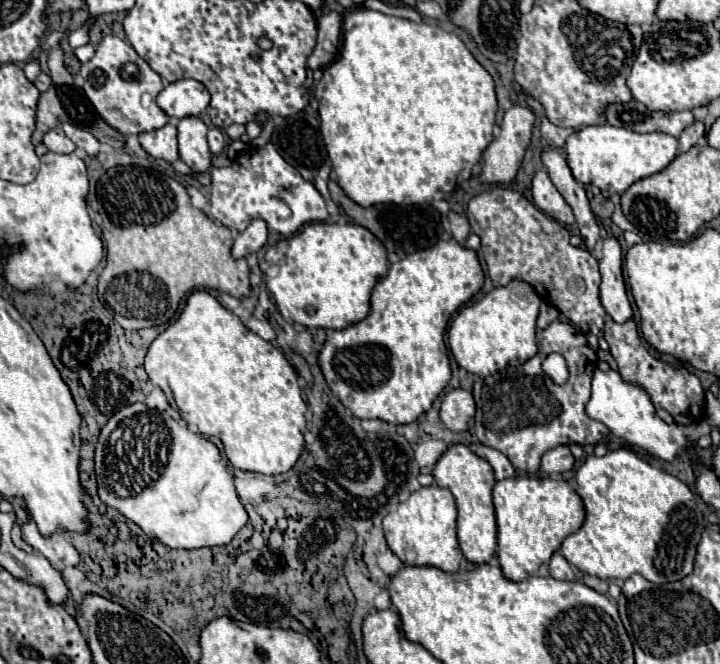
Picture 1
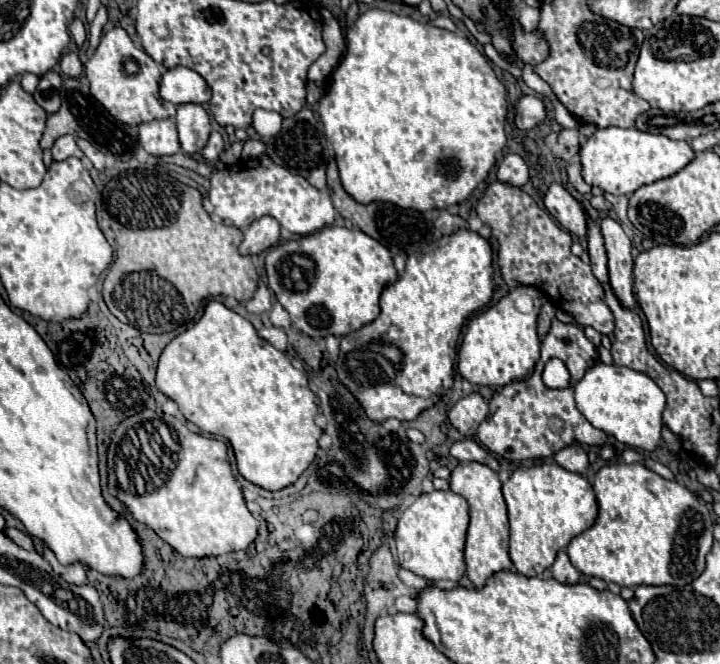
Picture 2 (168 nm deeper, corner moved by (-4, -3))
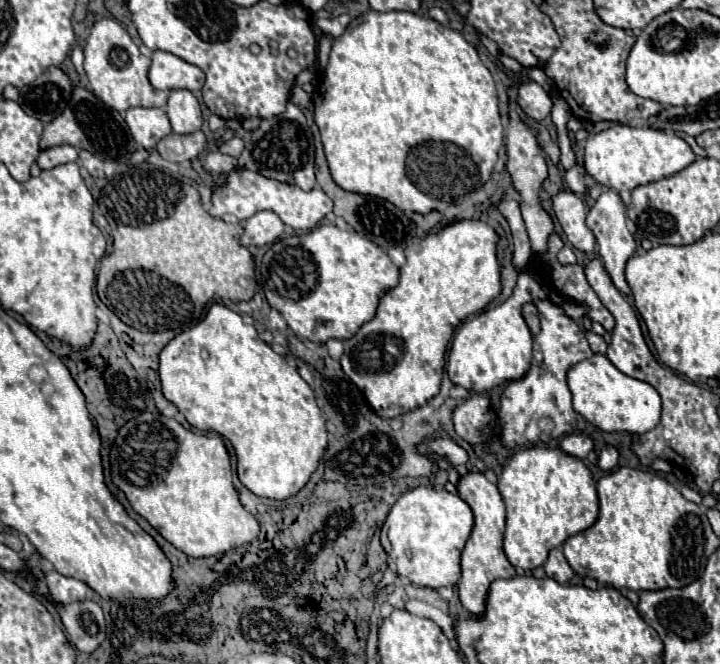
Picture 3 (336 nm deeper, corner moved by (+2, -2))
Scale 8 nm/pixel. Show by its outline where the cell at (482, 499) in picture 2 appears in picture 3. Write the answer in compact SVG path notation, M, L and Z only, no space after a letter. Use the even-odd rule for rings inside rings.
M467 473L461 477L459 497L471 507L475 515L475 527L471 537L461 553L461 581L459 581L459 599L461 605L469 611L471 617L479 617L485 613L485 601L489 593L489 585L495 579L511 579L515 577L515 567L503 553L503 531L505 531L505 503L497 485L487 481L483 473Z

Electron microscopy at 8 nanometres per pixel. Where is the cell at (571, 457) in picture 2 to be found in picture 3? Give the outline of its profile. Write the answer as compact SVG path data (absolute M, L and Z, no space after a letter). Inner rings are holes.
M571 433L565 435L561 441L561 449L569 455L575 455L579 459L585 459L587 453L593 449L593 441L585 433Z

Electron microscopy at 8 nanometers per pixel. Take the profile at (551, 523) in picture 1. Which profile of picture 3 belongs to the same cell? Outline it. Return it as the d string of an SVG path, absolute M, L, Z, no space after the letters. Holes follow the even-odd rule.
M527 447L517 451L503 467L497 487L507 505L503 549L511 565L525 571L543 565L551 549L591 527L599 515L599 499L591 471L581 459L557 447Z

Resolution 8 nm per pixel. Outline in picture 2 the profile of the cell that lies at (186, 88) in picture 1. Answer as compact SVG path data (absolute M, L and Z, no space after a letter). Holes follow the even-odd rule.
M177 66L163 74L159 96L175 106L181 106L181 102L205 104L211 100L211 90L197 72Z

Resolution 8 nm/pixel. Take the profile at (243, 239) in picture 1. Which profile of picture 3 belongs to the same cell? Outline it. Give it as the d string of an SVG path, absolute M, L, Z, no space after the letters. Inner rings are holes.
M259 211L245 221L243 243L245 245L257 245L257 247L273 243L281 237L283 229L285 229L285 225L283 225L283 221L279 219L277 213Z

